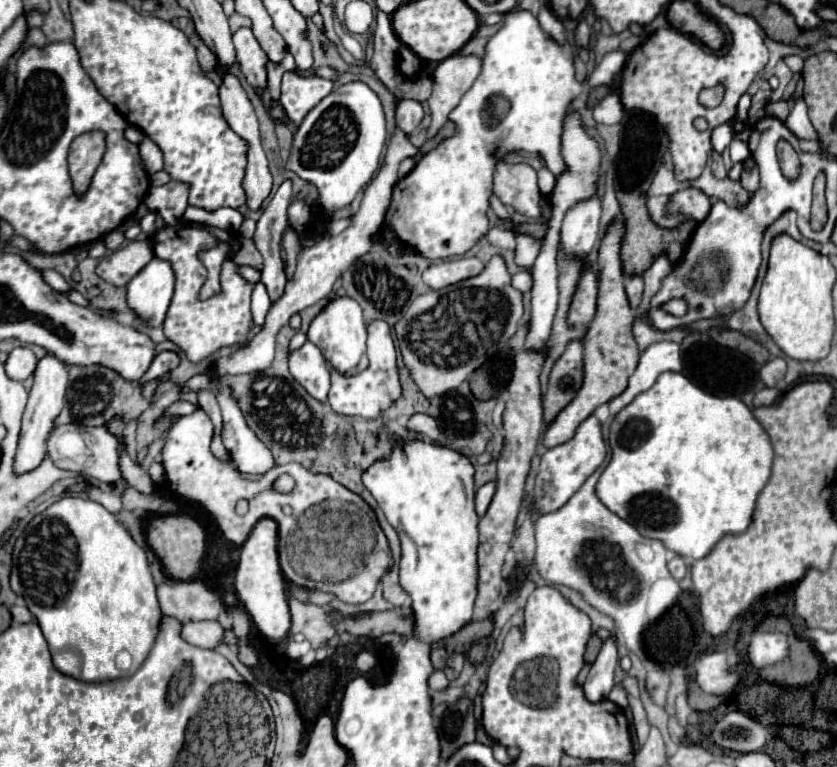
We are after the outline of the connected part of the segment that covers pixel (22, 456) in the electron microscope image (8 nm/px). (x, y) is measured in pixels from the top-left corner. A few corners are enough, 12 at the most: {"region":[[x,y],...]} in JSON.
{"region":[[37,362],[15,472],[37,468],[63,408],[69,366]]}

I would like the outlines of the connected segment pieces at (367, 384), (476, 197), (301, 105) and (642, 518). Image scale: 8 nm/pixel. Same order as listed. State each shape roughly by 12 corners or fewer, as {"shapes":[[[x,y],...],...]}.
{"shapes":[[[383,320],[367,324],[369,366],[331,372],[329,404],[379,418],[403,396],[397,350]],[[505,14],[449,114],[401,178],[391,232],[427,260],[489,232],[495,166],[561,130],[583,84],[537,18]],[[285,72],[281,104],[299,126],[333,88],[331,80]],[[665,372],[611,424],[599,500],[703,558],[771,476],[751,410]]]}

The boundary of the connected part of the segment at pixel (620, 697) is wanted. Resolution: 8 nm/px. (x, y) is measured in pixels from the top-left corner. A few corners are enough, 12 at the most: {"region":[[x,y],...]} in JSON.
{"region":[[613,686],[609,700],[621,708],[627,708],[625,688]]}

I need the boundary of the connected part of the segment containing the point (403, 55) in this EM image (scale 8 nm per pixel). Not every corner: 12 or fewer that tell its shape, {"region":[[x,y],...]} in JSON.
{"region":[[407,46],[399,48],[399,72],[417,78],[421,58]]}

